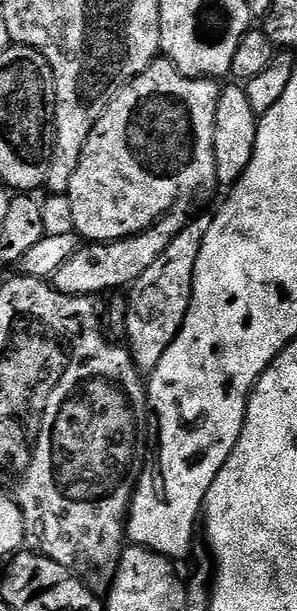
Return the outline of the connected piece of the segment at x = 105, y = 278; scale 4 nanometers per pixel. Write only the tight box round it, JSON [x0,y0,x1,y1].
[51,203,191,297]

